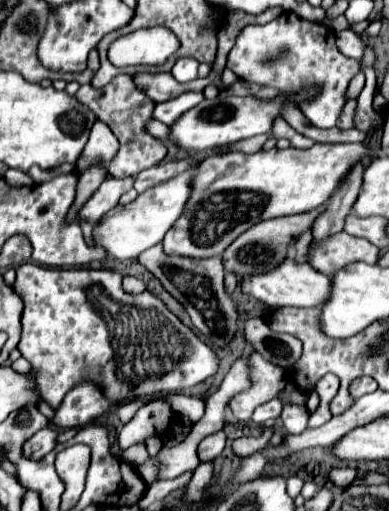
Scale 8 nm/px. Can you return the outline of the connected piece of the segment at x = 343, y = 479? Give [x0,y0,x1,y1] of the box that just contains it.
[330,467,358,489]

